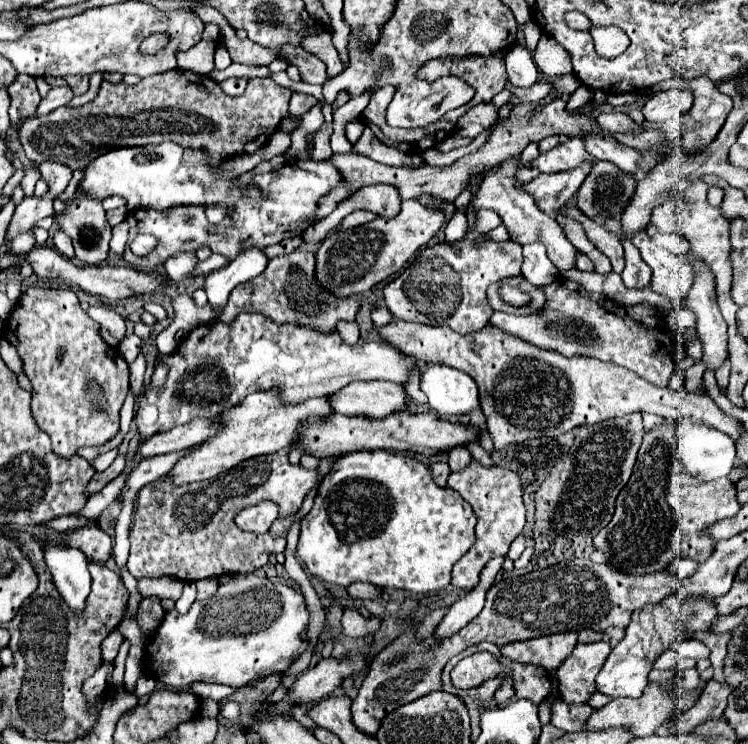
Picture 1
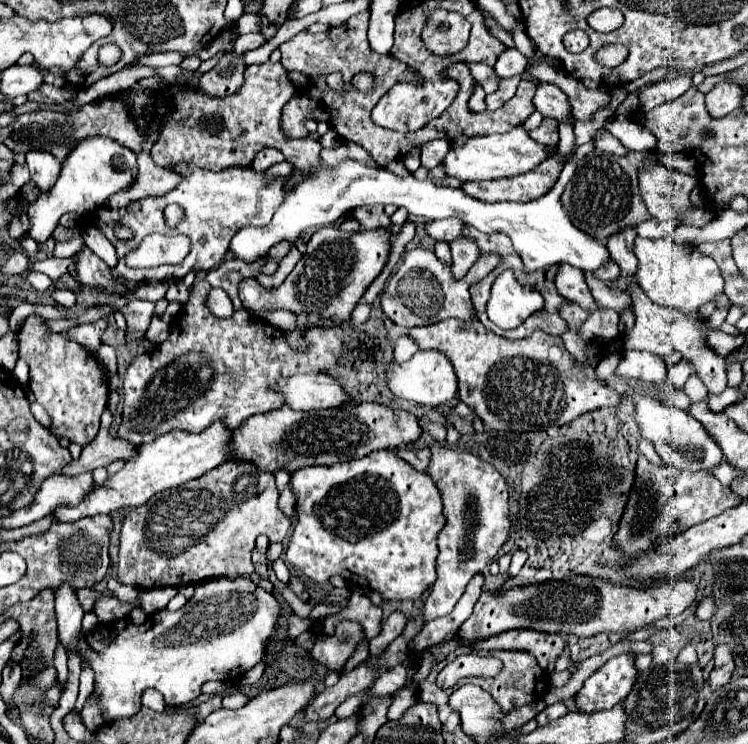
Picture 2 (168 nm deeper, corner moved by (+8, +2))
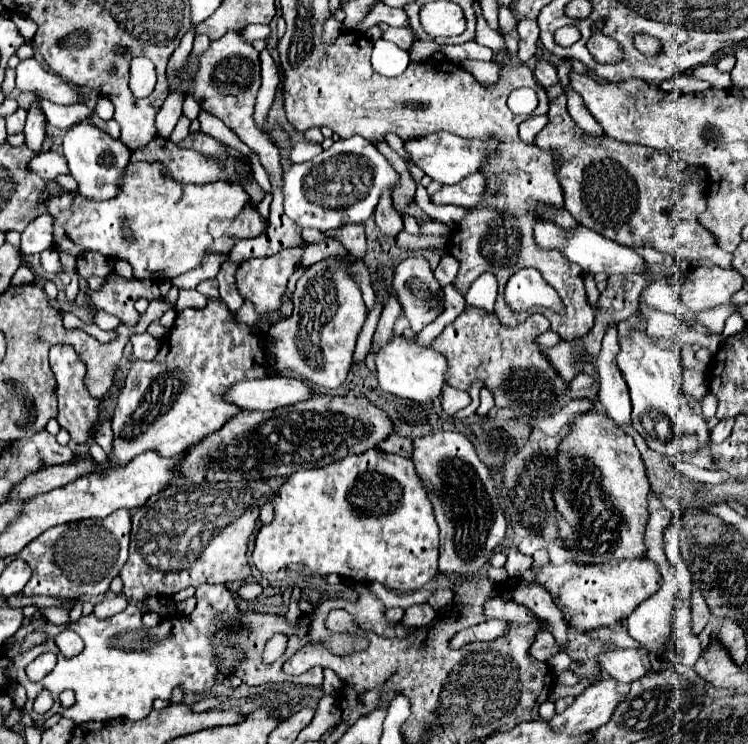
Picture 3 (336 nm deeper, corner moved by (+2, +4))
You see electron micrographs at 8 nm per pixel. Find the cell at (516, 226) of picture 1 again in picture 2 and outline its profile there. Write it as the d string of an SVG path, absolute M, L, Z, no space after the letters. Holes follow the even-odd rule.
M567 262L557 264L555 286L557 286L557 290L559 290L559 294L563 298L573 300L575 304L579 304L581 308L585 308L587 312L597 310L597 304L595 304L589 288L587 288L583 272L577 270L575 266L567 266Z

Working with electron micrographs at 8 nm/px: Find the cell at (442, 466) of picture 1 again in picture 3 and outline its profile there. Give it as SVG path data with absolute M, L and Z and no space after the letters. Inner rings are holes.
M391 432L391 436L387 436L387 440L383 440L383 442L379 442L377 448L383 452L399 454L399 456L409 456L413 450L413 442L409 438L403 438L403 436Z

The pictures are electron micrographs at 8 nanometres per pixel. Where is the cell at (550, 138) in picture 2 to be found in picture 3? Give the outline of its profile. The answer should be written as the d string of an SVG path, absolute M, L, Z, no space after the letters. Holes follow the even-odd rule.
M565 94L557 96L549 102L549 124L535 136L535 146L541 150L549 150L555 154L557 161L557 178L565 192L565 208L569 214L585 228L591 228L593 232L599 232L601 236L615 240L619 244L631 246L631 248L643 248L653 246L659 252L665 252L669 256L681 258L681 260L711 260L719 264L721 268L731 268L731 254L721 250L715 244L715 238L711 232L707 232L697 216L705 210L707 202L707 184L703 180L683 180L683 174L677 172L669 176L669 156L665 152L639 146L639 144L627 144L613 140L609 136L587 136L585 132L579 132L575 128L575 122L571 120L567 112L567 98Z

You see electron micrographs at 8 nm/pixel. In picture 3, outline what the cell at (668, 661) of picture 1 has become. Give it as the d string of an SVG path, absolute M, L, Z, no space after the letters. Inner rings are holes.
M643 648L629 650L605 650L597 654L599 672L607 674L615 682L633 682L645 676L651 668L647 652Z

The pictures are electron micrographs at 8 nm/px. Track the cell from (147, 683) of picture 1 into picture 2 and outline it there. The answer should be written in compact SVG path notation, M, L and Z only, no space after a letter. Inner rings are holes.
M151 688L143 692L141 704L143 704L143 706L149 706L149 708L153 708L153 710L157 710L157 712L163 712L163 710L165 710L163 696L161 696L157 690L151 690Z

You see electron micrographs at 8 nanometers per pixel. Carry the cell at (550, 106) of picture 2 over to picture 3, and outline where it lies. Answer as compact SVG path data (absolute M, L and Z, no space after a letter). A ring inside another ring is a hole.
M537 56L537 60L535 60L535 68L533 68L533 74L535 74L537 82L539 82L541 86L545 86L545 88L553 86L553 84L559 80L555 66L553 66L551 62L547 62L545 58L541 58L541 56Z

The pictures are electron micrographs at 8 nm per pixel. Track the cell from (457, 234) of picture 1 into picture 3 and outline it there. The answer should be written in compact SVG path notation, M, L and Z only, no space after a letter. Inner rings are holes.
M445 254L441 258L437 270L435 270L435 278L439 278L441 288L445 288L447 284L451 284L453 278L455 278L455 274L457 274L457 260L451 254Z

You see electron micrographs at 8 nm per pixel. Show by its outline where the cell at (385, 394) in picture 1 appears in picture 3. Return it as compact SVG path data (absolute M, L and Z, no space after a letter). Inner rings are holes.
M269 376L261 380L245 380L233 384L223 394L229 404L239 406L241 410L275 410L279 406L289 406L301 400L311 398L307 384L295 378Z

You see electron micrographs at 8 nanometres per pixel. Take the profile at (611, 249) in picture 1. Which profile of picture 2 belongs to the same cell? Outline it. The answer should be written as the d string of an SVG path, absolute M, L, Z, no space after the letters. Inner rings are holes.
M613 258L609 260L609 264L601 266L601 270L595 270L597 278L601 278L603 282L605 282L605 280L615 280L615 278L619 278L619 272L621 272L621 268L619 268L619 264L617 264Z

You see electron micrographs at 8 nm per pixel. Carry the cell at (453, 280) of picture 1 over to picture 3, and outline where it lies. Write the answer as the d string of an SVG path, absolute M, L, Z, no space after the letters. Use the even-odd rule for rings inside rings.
M409 256L397 266L395 278L393 278L393 292L399 298L403 312L415 334L419 334L429 322L433 322L443 312L443 290L435 280L433 270L429 268L429 262L421 256Z

